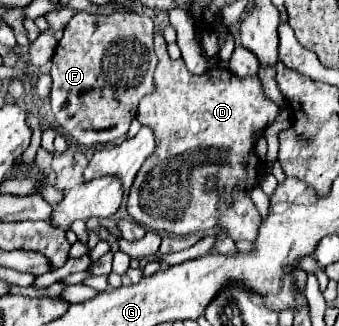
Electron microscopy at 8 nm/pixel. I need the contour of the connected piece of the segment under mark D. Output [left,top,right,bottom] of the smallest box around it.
[126,30,280,242]

